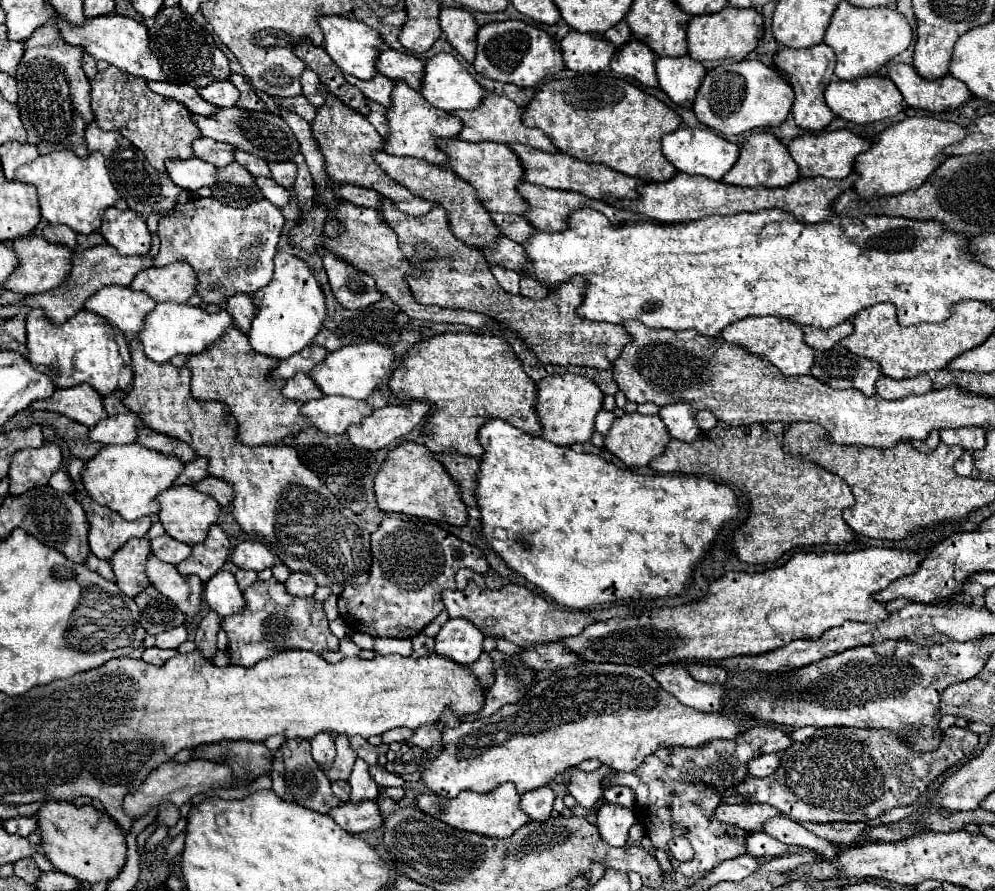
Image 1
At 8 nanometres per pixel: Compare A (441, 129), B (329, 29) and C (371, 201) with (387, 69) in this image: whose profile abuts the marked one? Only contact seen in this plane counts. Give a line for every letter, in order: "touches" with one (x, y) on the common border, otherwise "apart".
A: touches (408, 85)
B: touches (377, 59)
C: apart

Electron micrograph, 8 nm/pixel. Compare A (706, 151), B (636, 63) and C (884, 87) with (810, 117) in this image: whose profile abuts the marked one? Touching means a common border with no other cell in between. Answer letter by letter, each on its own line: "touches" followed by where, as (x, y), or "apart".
A: apart
B: apart
C: touches (826, 101)

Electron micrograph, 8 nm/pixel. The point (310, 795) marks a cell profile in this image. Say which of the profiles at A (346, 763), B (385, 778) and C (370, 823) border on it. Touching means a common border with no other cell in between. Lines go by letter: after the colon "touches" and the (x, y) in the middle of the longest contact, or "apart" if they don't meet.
A: touches (324, 774)
B: apart
C: touches (335, 807)

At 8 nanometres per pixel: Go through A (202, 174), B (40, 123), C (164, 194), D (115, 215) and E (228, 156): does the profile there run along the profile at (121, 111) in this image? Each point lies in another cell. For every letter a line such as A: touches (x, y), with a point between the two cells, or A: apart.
A: touches (176, 158)
B: touches (89, 99)
C: touches (133, 144)
D: apart
E: touches (193, 145)

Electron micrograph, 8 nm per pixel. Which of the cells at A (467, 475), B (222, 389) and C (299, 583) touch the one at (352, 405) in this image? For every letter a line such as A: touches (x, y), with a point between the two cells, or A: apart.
A: apart
B: touches (305, 415)
C: apart

